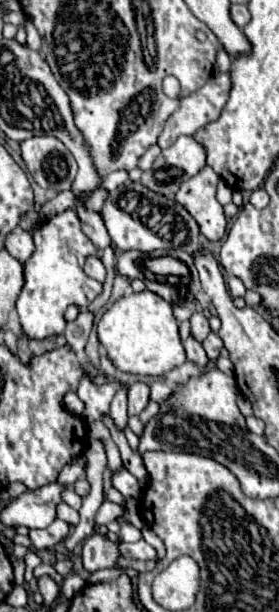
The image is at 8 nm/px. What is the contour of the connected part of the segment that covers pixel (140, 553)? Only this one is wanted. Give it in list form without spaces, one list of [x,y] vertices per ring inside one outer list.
[[[139,540],[135,544],[127,544],[127,542],[119,542],[119,552],[125,556],[125,558],[135,558],[135,560],[153,560],[157,554],[155,554],[155,548],[149,546],[145,540]]]

